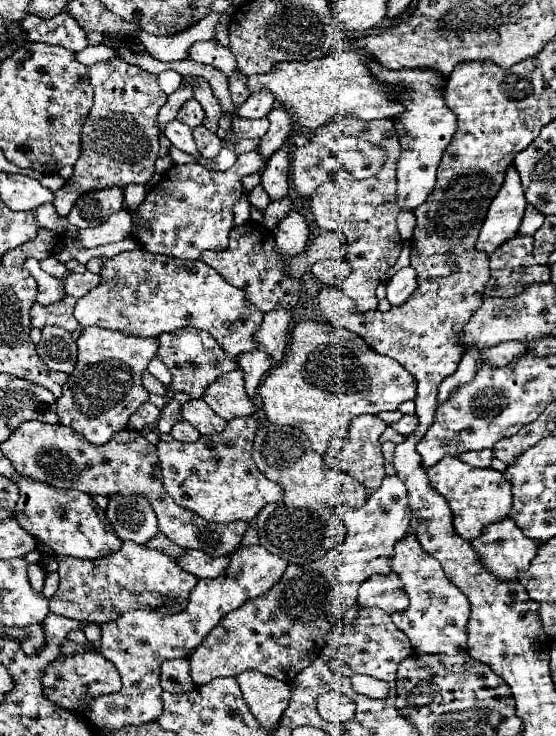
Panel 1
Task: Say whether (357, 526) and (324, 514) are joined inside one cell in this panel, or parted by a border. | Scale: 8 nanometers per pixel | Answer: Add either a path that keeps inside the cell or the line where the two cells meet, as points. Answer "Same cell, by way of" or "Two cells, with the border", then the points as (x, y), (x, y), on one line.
Two cells, with the border (334, 547), (344, 542), (347, 533), (346, 525), (344, 525), (340, 516), (335, 514), (337, 508), (350, 506), (354, 509), (359, 509), (367, 501)

